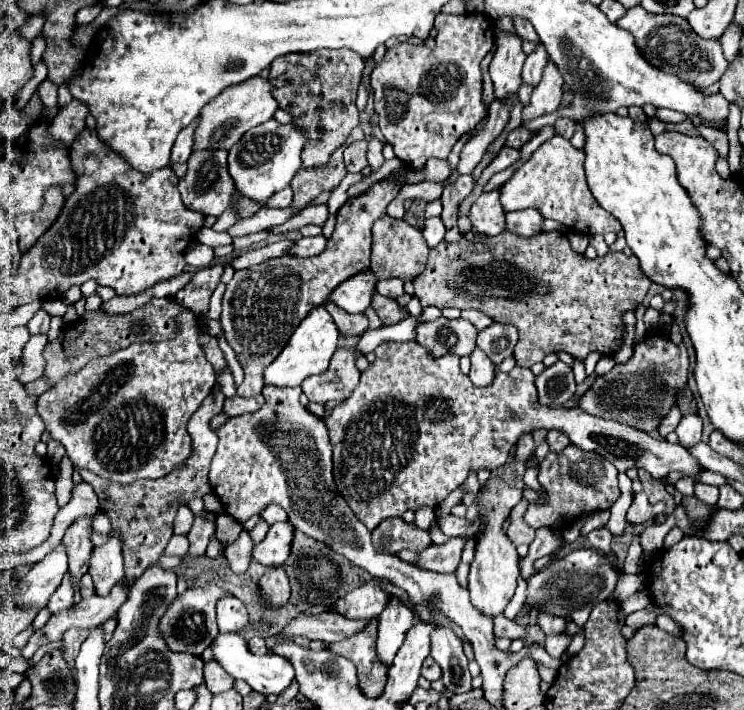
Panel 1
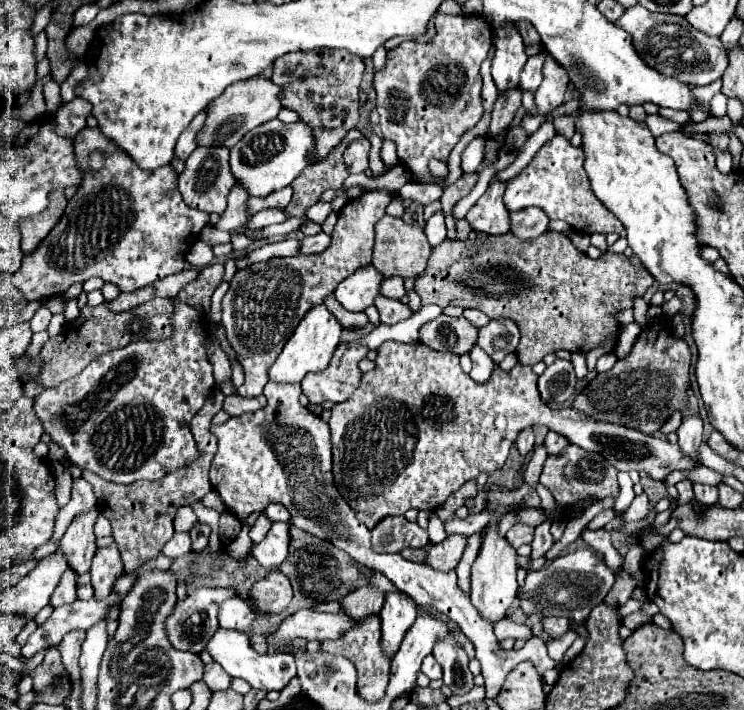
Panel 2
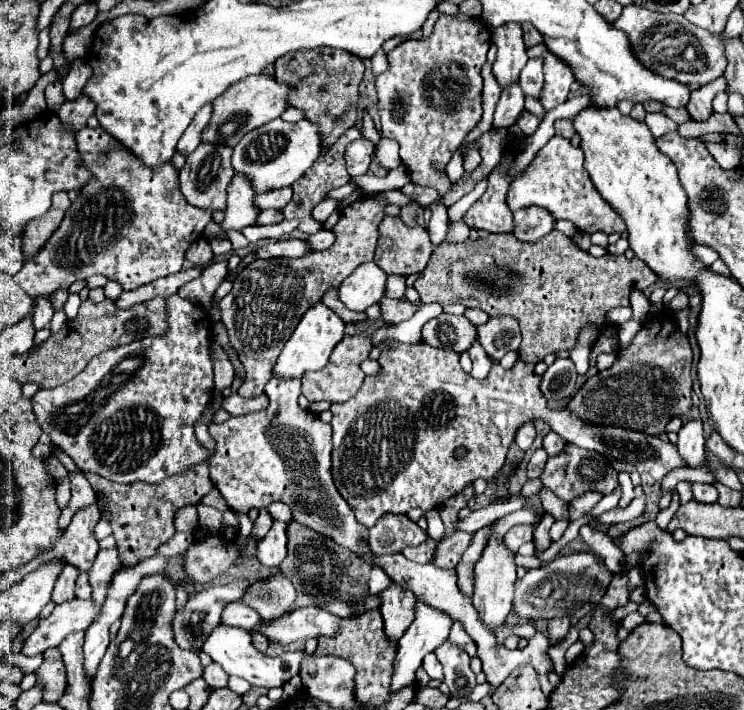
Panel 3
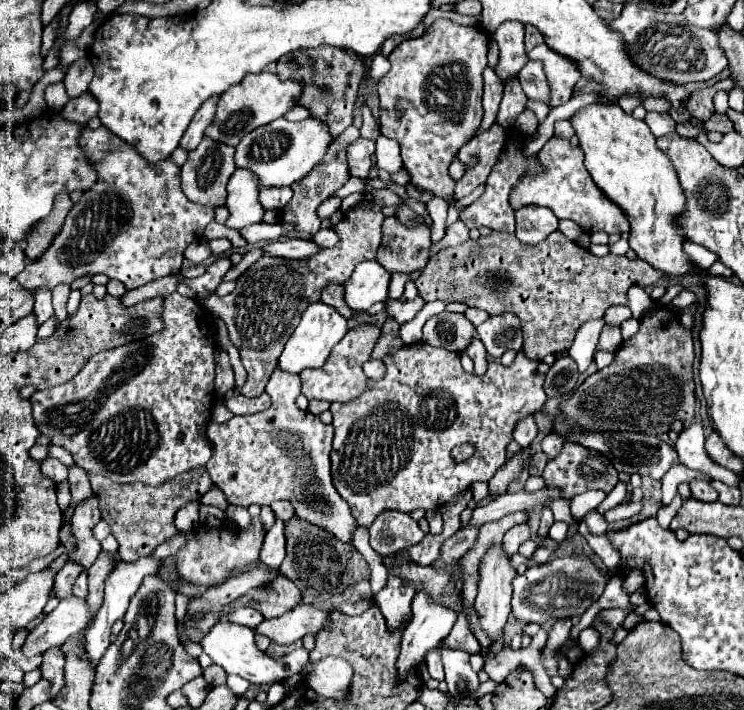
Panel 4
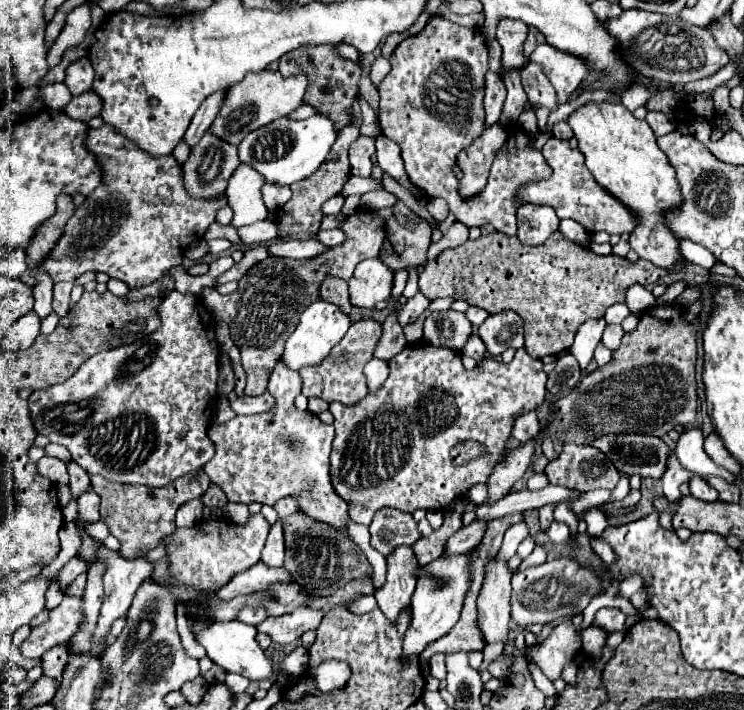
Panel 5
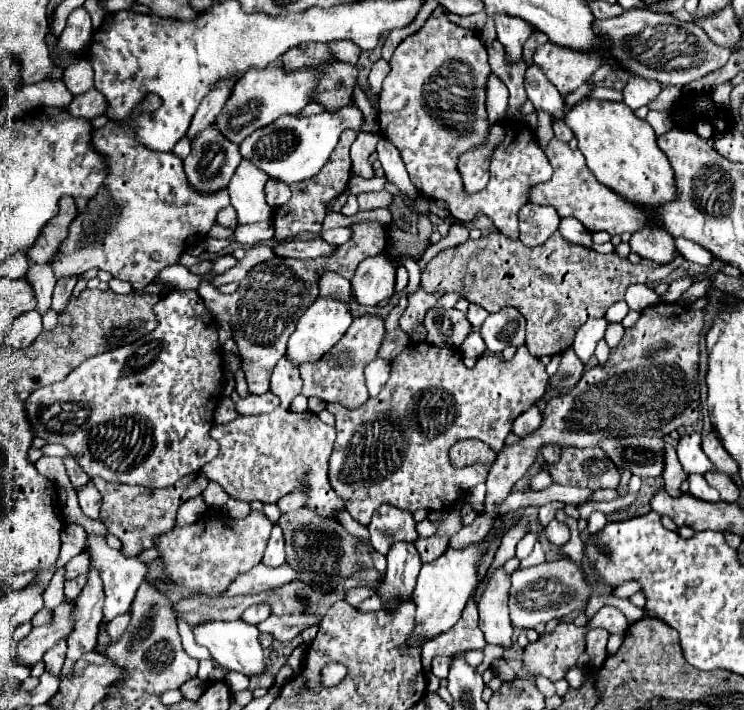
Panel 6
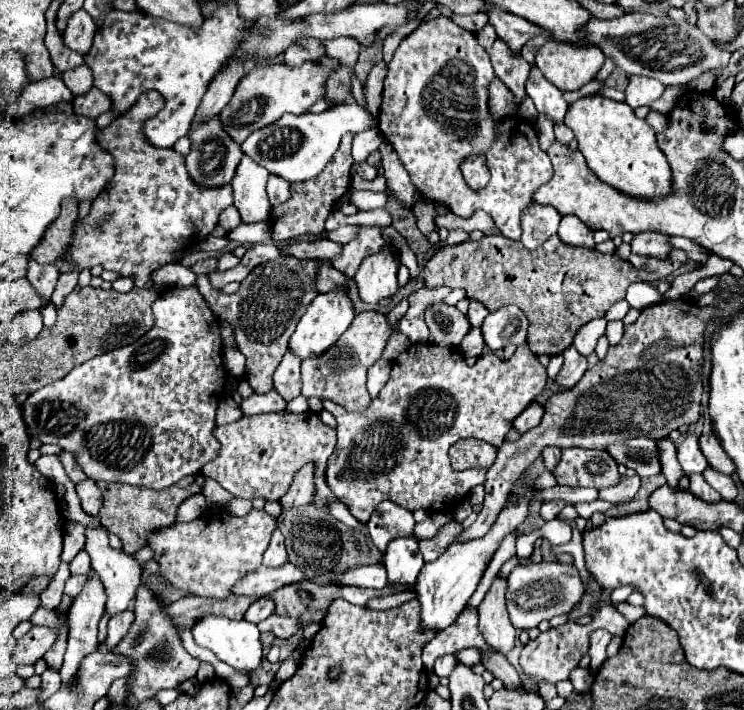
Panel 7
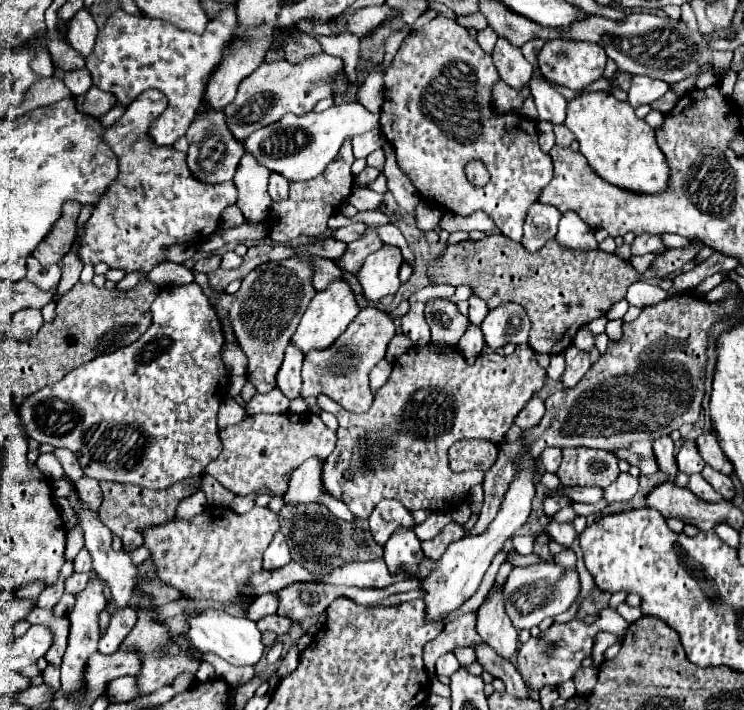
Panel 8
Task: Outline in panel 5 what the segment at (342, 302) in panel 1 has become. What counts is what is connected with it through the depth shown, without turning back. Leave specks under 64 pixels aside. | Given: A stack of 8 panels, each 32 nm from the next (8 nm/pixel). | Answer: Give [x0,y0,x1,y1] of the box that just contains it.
[350,258,394,308]

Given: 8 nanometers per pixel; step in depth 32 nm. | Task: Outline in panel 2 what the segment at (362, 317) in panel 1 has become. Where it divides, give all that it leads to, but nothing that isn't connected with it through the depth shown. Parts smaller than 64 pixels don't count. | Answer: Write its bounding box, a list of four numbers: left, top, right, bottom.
[324,292,368,328]

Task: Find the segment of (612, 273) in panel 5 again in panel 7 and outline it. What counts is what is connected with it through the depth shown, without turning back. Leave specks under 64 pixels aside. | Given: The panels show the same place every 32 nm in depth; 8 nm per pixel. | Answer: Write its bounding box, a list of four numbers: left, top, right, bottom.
[424,234,688,356]

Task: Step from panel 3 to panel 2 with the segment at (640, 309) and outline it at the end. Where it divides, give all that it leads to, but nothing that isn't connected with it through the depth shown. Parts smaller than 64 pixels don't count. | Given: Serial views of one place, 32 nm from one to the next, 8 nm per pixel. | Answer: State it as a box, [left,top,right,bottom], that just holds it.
[634,296,648,328]

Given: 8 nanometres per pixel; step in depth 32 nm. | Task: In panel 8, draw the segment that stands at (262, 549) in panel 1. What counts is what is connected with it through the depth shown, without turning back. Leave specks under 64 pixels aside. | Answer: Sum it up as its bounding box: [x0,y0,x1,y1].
[264,532,292,570]

